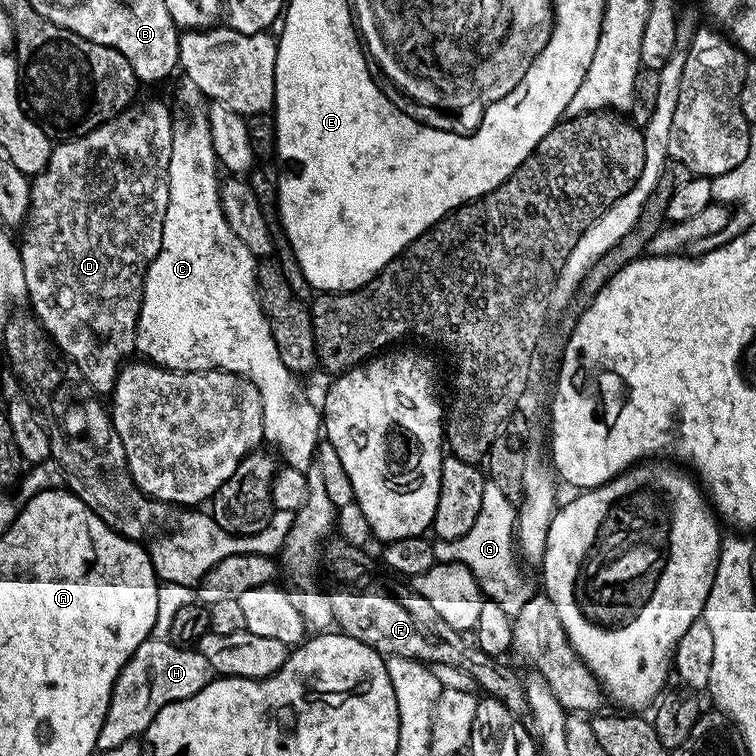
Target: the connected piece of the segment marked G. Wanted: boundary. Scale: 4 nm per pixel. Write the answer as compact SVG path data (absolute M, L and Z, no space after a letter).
M485 483L482 490L482 510L478 510L478 519L466 534L456 542L458 548L457 563L465 564L474 574L480 591L485 597L502 606L508 615L515 617L522 606L534 594L534 588L528 585L526 577L520 573L521 561L516 547L516 514L517 505L498 486Z

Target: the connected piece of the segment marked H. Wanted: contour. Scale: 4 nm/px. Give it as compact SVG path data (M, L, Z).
M168 638L156 639L144 640L126 662L126 667L132 668L132 728L128 728L128 724L124 724L124 728L108 728L104 720L98 734L97 749L114 750L114 746L122 746L122 742L143 737L162 706L198 694L198 690L214 679L210 662L195 647L173 644Z

